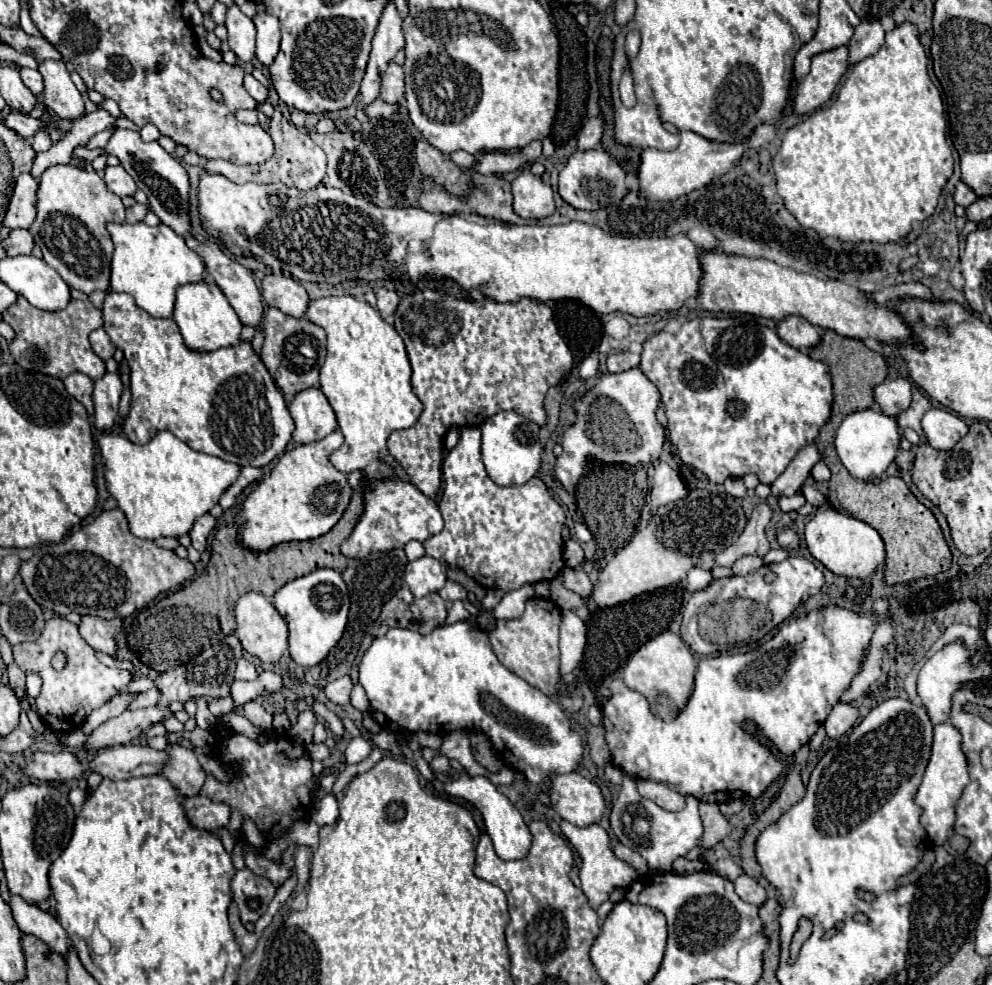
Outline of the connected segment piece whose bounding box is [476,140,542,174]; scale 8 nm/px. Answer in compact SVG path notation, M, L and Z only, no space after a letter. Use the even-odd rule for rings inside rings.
M534 140L526 148L510 152L492 151L484 153L476 166L480 174L506 174L518 170L520 166L534 162L542 156L542 142Z

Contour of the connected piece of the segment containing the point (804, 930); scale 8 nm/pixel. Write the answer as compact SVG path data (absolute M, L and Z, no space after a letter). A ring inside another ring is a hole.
M801 918L790 946L790 958L788 960L789 964L793 964L796 961L800 948L810 936L811 931L812 923L810 922L810 920Z

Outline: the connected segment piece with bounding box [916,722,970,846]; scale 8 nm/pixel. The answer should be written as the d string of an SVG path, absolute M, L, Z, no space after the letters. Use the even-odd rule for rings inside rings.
M944 722L934 726L934 744L932 744L932 758L930 764L926 768L922 786L918 788L916 794L916 804L924 808L922 814L922 826L926 826L926 832L930 836L930 840L938 846L942 846L950 832L952 832L952 824L956 820L956 802L962 794L962 790L966 788L970 776L968 776L968 760L964 756L964 748L962 748L962 740L960 740L960 732Z

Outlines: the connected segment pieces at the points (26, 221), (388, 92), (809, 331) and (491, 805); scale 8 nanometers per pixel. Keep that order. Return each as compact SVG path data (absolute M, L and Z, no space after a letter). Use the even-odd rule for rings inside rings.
M20 174L4 218L6 228L30 228L36 218L36 192L38 180L32 174Z
M396 62L388 66L388 70L382 76L382 100L386 102L402 102L404 100L404 68Z
M788 316L782 322L778 322L778 334L782 340L786 340L790 346L794 348L814 348L820 344L820 336L822 330L812 326L808 320L804 320L802 316ZM818 330L818 332L816 332Z
M466 772L460 774L460 778L456 782L434 782L434 788L454 796L454 798L464 798L468 802L472 802L484 816L486 822L486 830L494 842L494 850L502 860L522 860L524 856L528 856L528 848L532 846L532 834L528 830L528 826L524 824L524 818L520 814L520 810L504 796L496 790L496 786L492 782L488 782L484 776L476 776L470 778Z

